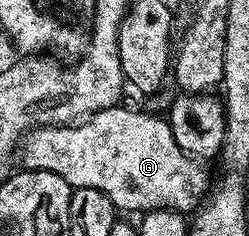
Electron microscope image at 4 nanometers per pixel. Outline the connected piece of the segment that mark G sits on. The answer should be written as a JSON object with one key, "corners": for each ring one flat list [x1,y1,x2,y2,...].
{"corners":[[122,108,105,109,77,123,44,125,31,129,20,145,20,157,22,153,23,161,21,164,27,169,52,171,60,175,70,184,71,190,104,191,104,195,112,199,114,208,118,211,131,209,135,215,141,215,152,209,175,209,177,213,186,215,197,210,203,204,212,185,212,177,206,174,206,169,202,166,205,164,201,160,189,157,178,146,170,130,169,120,153,112,141,113,138,109]]}

